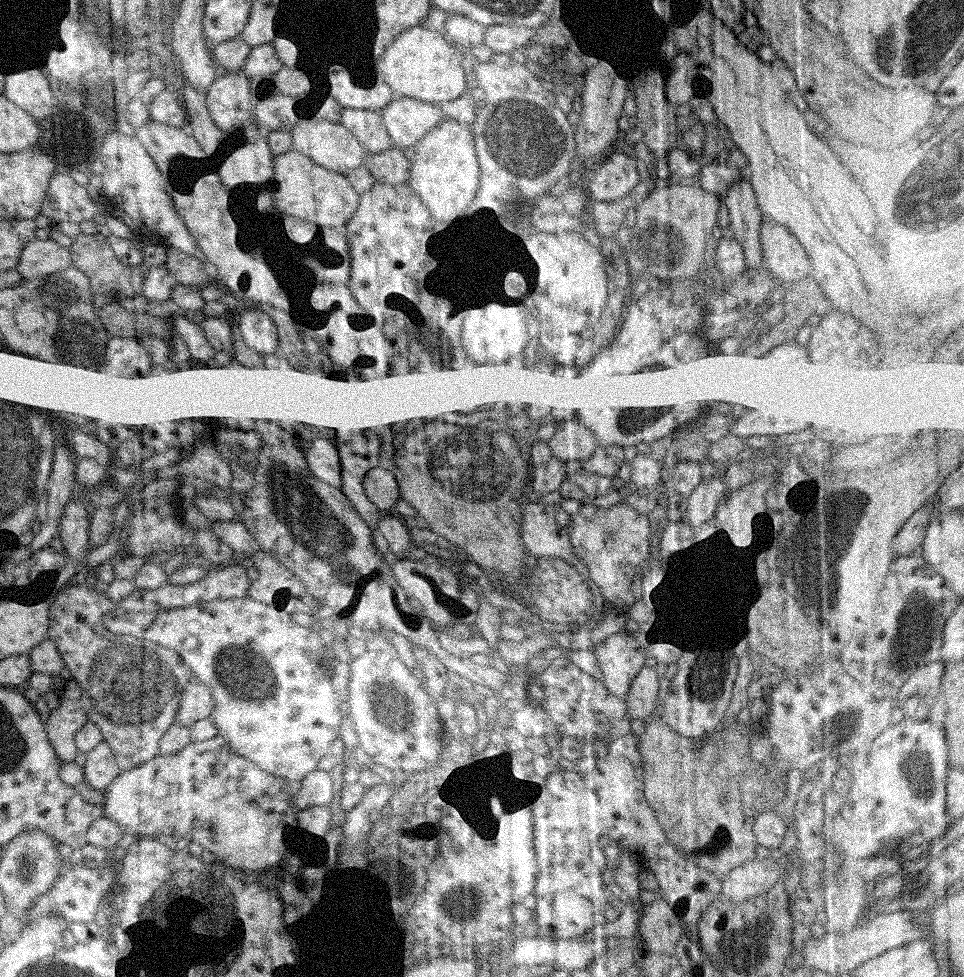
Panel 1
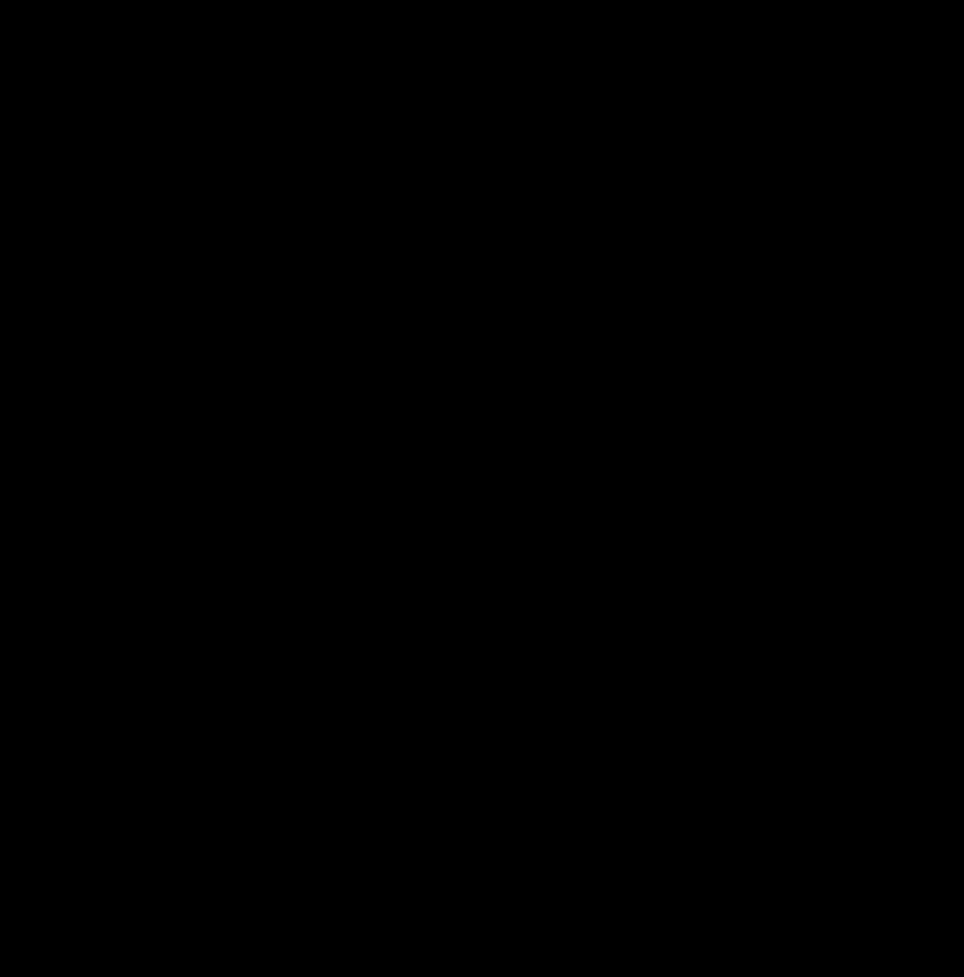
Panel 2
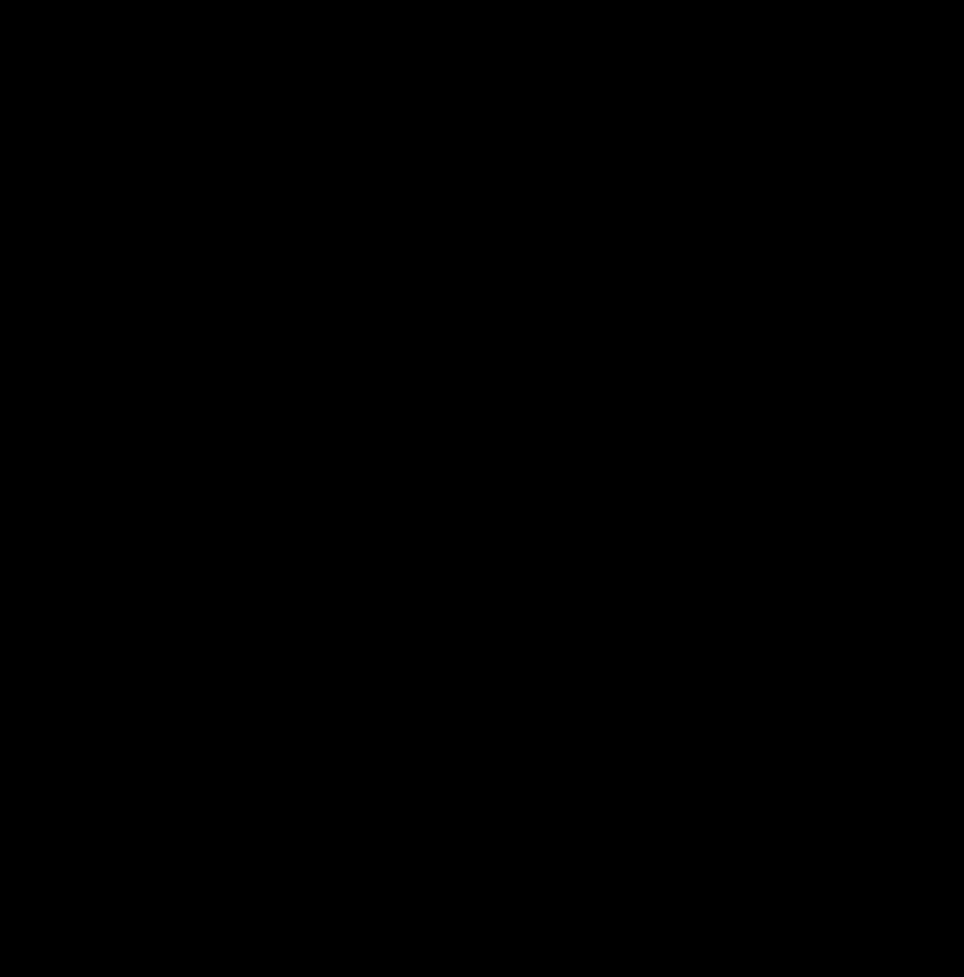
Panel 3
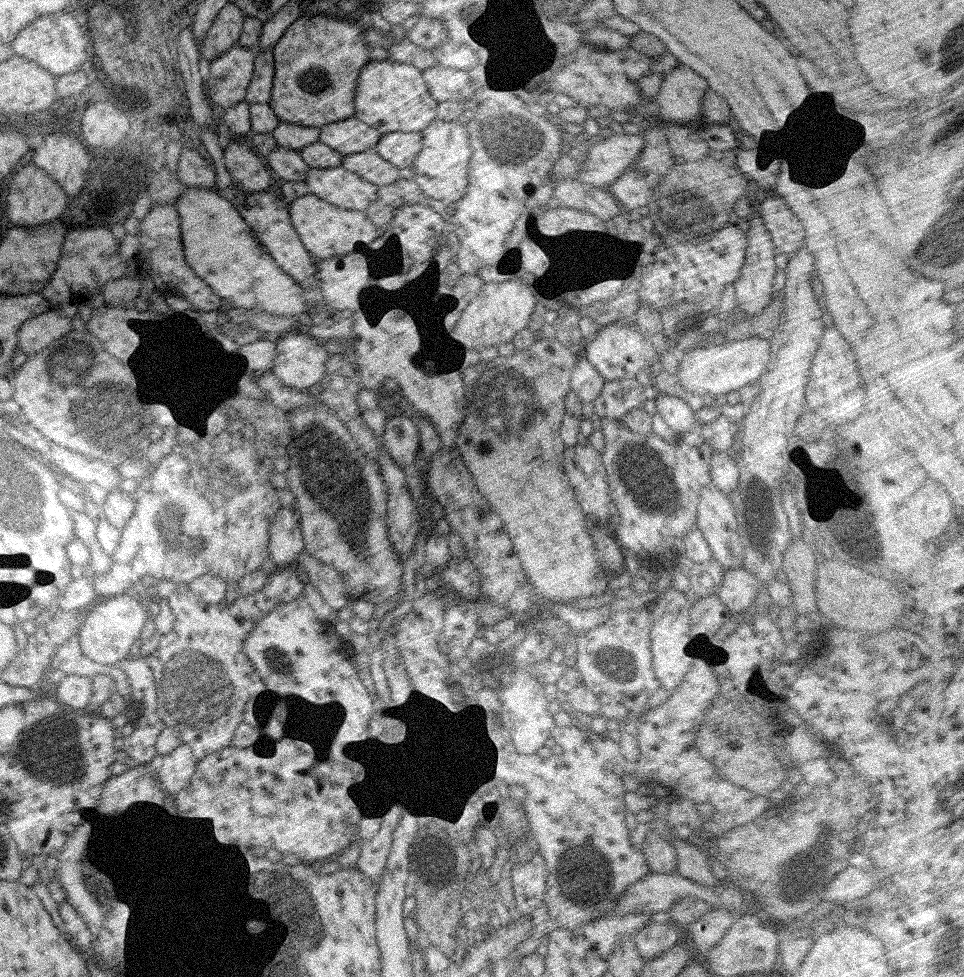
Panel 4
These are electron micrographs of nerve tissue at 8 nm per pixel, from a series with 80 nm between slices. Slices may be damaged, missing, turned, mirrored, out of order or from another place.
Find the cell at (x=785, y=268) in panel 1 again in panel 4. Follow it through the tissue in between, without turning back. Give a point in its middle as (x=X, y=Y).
(x=788, y=236)

